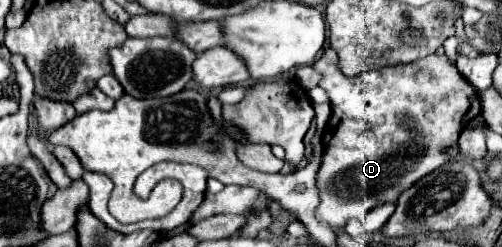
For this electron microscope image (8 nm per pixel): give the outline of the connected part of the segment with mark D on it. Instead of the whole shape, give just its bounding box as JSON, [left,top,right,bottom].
[314,47,480,229]

